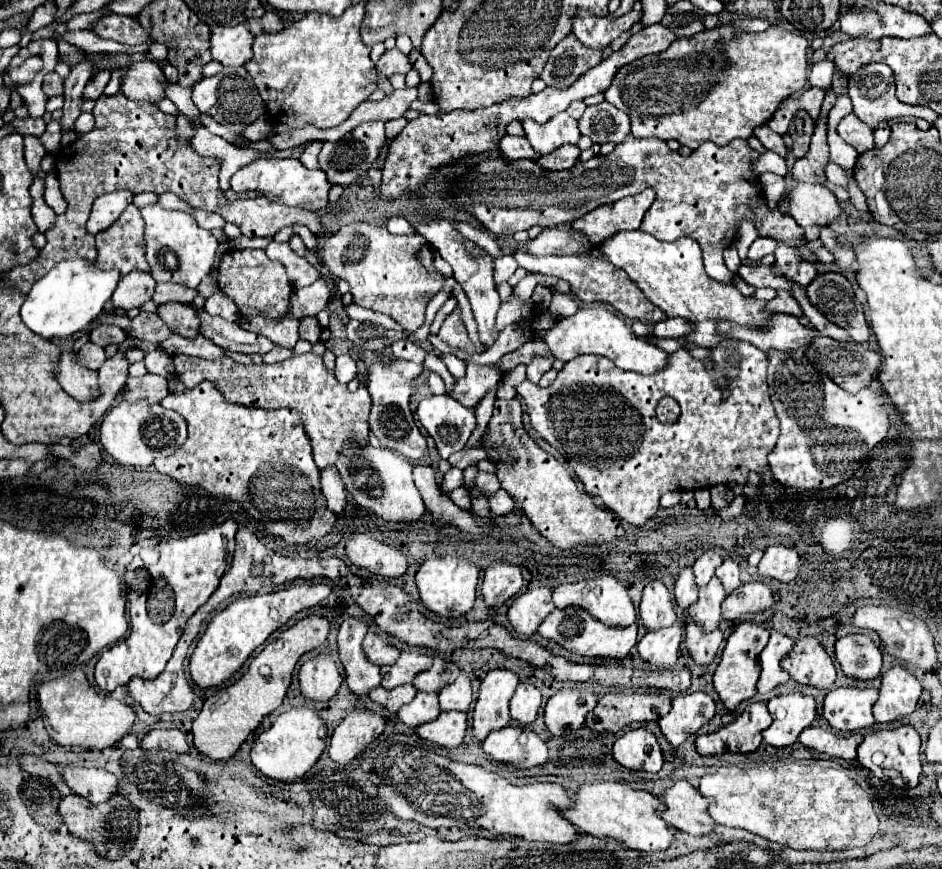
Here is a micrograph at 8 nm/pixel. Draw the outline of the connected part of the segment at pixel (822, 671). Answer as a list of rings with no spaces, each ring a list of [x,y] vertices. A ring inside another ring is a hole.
[[[818,637],[796,639],[792,651],[784,657],[782,665],[792,679],[804,685],[830,687],[836,679],[834,663]]]

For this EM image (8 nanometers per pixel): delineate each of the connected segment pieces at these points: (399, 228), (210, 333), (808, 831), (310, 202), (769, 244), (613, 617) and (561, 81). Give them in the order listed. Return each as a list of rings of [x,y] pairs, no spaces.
[[[390,217],[386,221],[386,229],[390,233],[414,233],[414,229],[410,227],[410,223],[404,217]]]
[[[194,307],[194,309],[200,317],[200,333],[206,335],[208,339],[212,339],[220,347],[228,347],[228,349],[240,351],[240,353],[260,353],[260,355],[264,355],[266,351],[270,351],[274,347],[270,339],[266,339],[258,333],[244,331],[232,321],[206,313],[206,309],[198,309],[198,307]]]
[[[722,765],[712,775],[702,775],[698,791],[712,797],[710,817],[728,827],[742,827],[790,849],[844,851],[864,847],[878,831],[868,793],[844,771],[822,765],[784,767],[738,767]]]
[[[256,159],[256,161],[240,167],[232,175],[230,185],[232,185],[232,191],[236,191],[236,193],[248,191],[248,189],[258,189],[268,199],[274,199],[274,201],[290,205],[290,207],[302,207],[308,211],[318,211],[318,209],[326,207],[328,189],[330,189],[330,181],[326,179],[324,171],[306,169],[298,159]]]
[[[758,237],[758,239],[752,243],[752,247],[750,247],[750,251],[748,251],[748,257],[750,257],[750,259],[762,259],[764,255],[770,255],[772,251],[774,251],[774,241],[768,239],[768,237]]]
[[[598,575],[594,579],[584,579],[578,583],[564,583],[554,589],[554,605],[556,607],[568,607],[578,605],[586,607],[590,615],[594,615],[598,621],[606,625],[630,625],[636,621],[636,611],[632,605],[632,599],[628,597],[626,587],[614,577],[614,575]]]
[[[568,35],[562,39],[550,53],[550,59],[542,71],[542,81],[548,87],[568,87],[574,83],[582,73],[602,61],[600,49],[588,49],[578,41],[576,35]]]

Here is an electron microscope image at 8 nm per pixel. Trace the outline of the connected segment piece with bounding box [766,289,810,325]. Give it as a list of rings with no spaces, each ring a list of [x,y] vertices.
[[[778,289],[776,291],[776,299],[774,301],[768,301],[766,303],[766,311],[774,311],[774,313],[786,313],[786,315],[794,315],[800,319],[800,323],[804,325],[810,325],[804,311],[800,311],[800,305],[798,301],[792,297],[790,291],[784,291],[784,289]]]

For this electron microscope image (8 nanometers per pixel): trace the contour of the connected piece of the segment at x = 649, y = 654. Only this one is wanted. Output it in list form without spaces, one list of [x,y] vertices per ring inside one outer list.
[[[680,623],[648,631],[638,643],[638,653],[644,661],[668,669],[678,659],[682,635],[684,635],[684,627]]]

